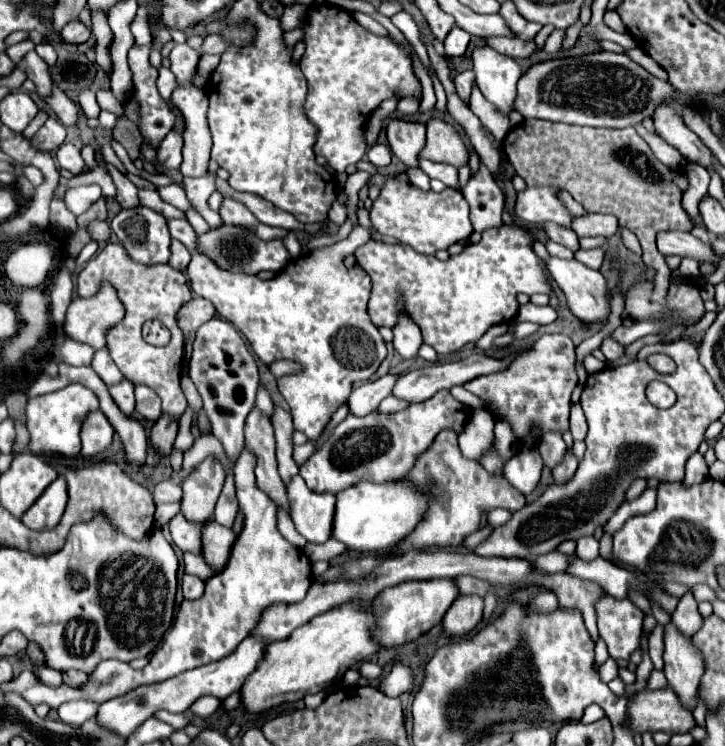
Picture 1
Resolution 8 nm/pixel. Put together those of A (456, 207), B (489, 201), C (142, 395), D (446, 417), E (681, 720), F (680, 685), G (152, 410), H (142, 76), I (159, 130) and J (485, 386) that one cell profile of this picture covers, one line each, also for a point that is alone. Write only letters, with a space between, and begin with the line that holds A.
A
B
C G
D
E
F
H I
J

